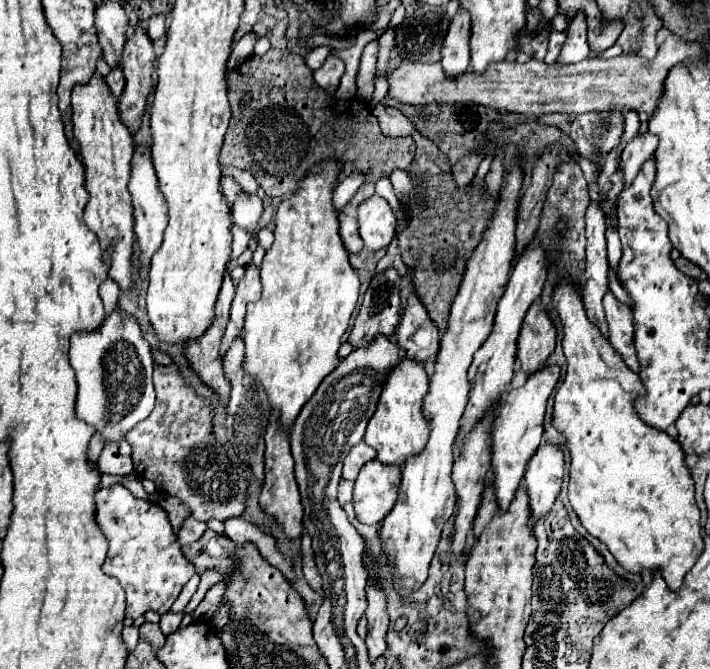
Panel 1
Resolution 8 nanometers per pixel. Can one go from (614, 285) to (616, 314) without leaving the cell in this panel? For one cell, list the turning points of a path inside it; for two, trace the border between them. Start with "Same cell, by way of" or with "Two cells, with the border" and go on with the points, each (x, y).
Two cells, with the border (610, 292), (612, 292), (613, 295), (621, 303), (627, 305), (627, 307), (632, 308)

